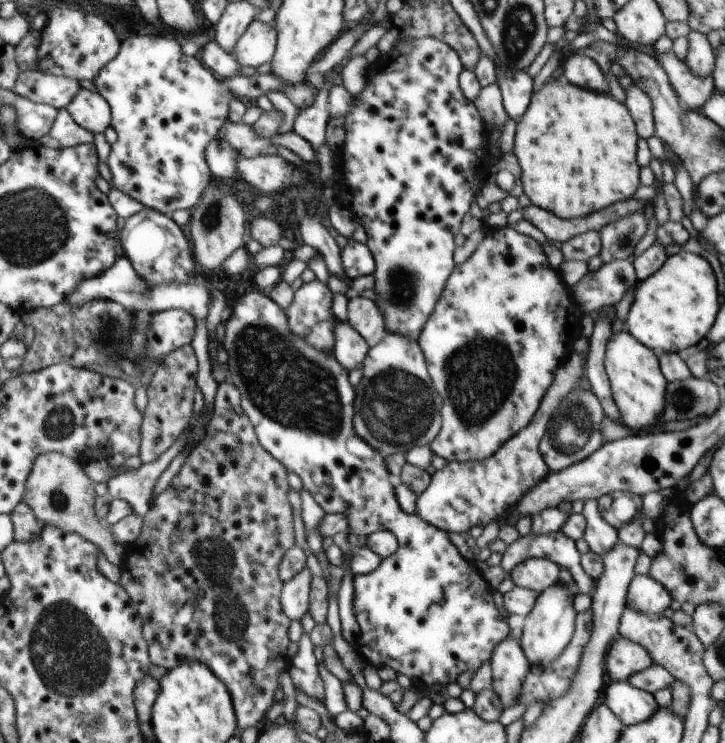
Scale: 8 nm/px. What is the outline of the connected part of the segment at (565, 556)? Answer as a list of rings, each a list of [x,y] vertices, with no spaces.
[[[561,531],[548,535],[522,536],[510,544],[506,552],[502,554],[500,566],[510,575],[524,560],[535,557],[550,560],[566,568],[581,594],[590,595],[593,592],[595,581],[582,569],[581,554],[575,542]]]

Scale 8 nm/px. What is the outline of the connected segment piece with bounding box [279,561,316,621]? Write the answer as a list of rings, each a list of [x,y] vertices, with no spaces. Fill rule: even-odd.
[[[310,561],[299,574],[282,584],[279,602],[290,621],[300,621],[309,613],[309,591],[315,570]]]

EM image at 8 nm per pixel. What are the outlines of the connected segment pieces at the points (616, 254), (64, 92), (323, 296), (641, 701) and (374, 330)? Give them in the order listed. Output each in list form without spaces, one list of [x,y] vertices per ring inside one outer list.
[[[640,211],[623,218],[615,219],[600,230],[601,252],[603,263],[615,259],[628,259],[632,256],[636,245],[648,230],[645,214]]]
[[[20,71],[14,91],[23,98],[64,109],[80,90],[75,79],[56,77],[44,71]]]
[[[317,279],[304,283],[286,311],[291,332],[317,350],[326,352],[333,348],[333,325],[338,321],[332,312],[330,291],[330,286]]]
[[[607,680],[601,702],[625,727],[649,720],[658,709],[652,694],[631,686],[627,681]]]
[[[361,295],[348,299],[347,323],[364,338],[369,348],[380,343],[385,336],[385,320],[377,305]]]

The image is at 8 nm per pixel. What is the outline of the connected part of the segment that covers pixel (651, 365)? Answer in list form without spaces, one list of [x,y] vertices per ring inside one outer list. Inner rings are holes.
[[[628,332],[613,334],[608,340],[603,361],[612,392],[612,399],[619,409],[623,424],[630,429],[649,430],[652,424],[659,425],[661,411],[665,406],[664,392],[667,384],[658,361],[659,353],[637,342]]]

